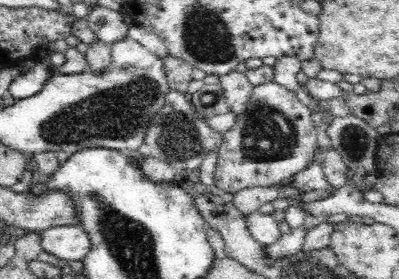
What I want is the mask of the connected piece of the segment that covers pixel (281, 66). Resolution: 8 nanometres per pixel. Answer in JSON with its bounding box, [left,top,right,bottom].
[272,56,319,111]

